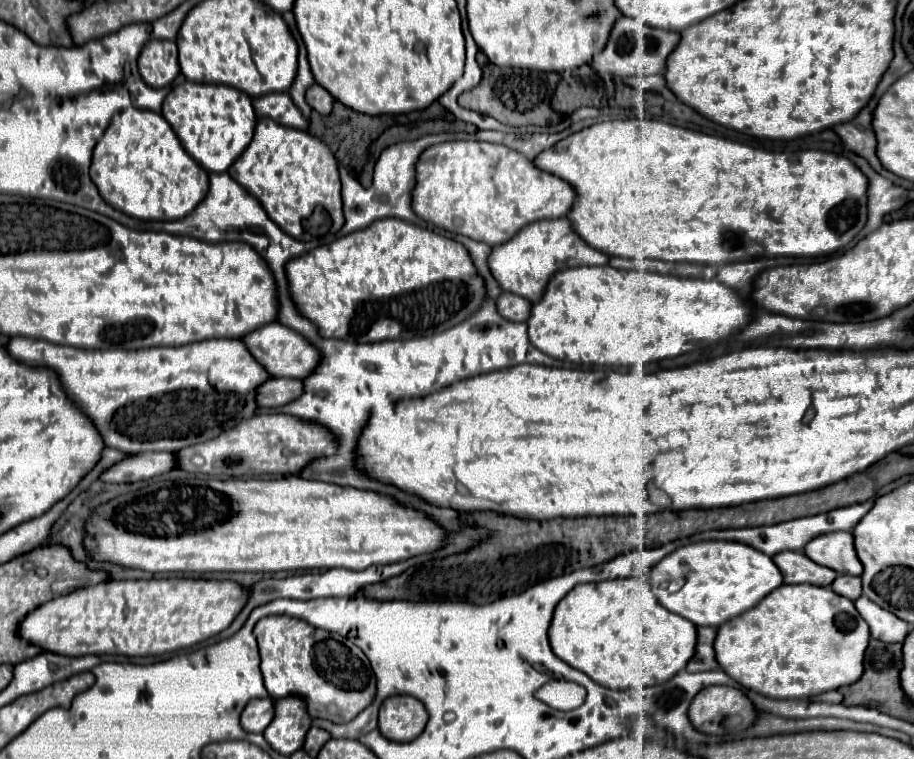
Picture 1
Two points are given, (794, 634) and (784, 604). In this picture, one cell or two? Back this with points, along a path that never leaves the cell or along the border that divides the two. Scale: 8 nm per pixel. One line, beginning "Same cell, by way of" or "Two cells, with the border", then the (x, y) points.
Same cell, by way of (805, 631), (803, 618)

